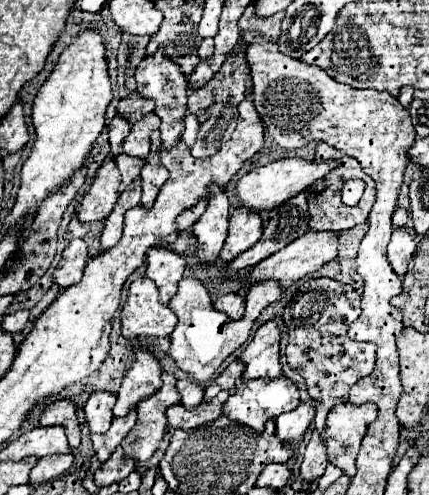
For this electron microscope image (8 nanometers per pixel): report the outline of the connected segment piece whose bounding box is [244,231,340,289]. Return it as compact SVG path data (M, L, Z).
M320 231L320 233L304 233L302 237L298 237L296 241L292 241L290 245L286 245L284 249L280 249L278 253L274 253L272 257L260 261L254 269L252 269L252 277L248 283L244 285L252 285L256 281L266 281L266 279L276 279L280 281L282 289L290 287L294 281L306 277L308 273L318 271L324 263L332 261L338 255L338 237L340 233L336 231Z

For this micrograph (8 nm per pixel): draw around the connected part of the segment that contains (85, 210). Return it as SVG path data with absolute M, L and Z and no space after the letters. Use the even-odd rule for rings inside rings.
M110 159L98 169L88 193L84 195L78 219L84 223L106 219L120 195L118 187L120 187L120 171L116 163Z

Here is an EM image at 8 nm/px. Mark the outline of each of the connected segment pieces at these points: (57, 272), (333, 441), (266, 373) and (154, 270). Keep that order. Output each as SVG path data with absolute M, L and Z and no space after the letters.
M72 239L70 245L64 249L64 255L54 269L54 283L60 285L62 289L74 285L80 281L82 271L88 261L88 245L82 239Z
M340 403L330 409L326 417L326 425L322 431L322 441L326 445L326 455L332 465L342 469L348 477L356 473L356 455L360 449L360 441L374 417L378 416L378 408L374 403L362 405Z
M266 321L256 333L248 347L242 351L240 361L246 363L246 379L276 379L282 375L280 365L280 329L274 321Z
M154 245L146 253L146 277L156 283L162 303L168 303L176 295L178 281L184 277L184 267L186 261L168 247Z

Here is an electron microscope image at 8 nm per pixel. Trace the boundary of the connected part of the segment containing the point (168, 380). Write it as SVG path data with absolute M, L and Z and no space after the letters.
M164 371L162 387L138 403L138 421L122 441L122 449L128 457L134 461L146 461L154 455L168 427L166 409L176 403L180 403L176 377Z

